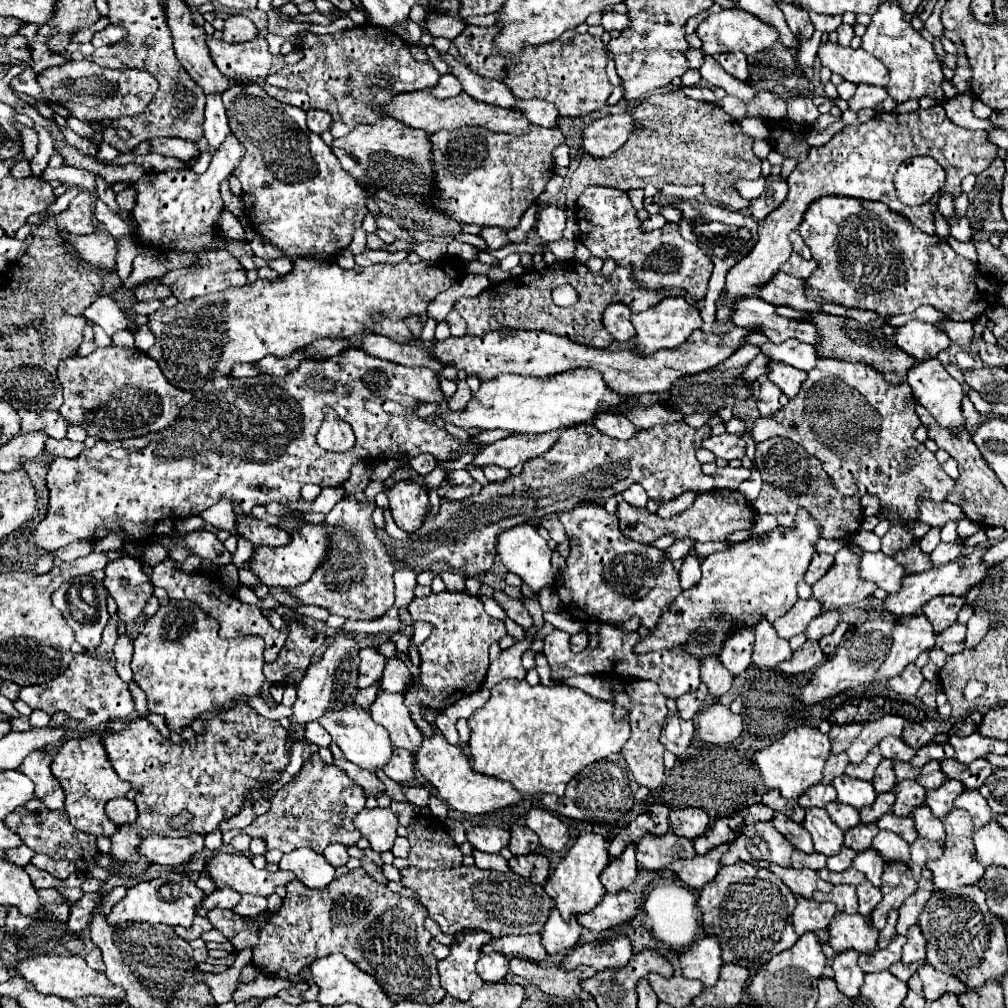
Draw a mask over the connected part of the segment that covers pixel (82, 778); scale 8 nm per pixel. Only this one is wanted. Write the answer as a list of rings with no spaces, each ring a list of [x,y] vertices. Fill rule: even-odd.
[[[108,721],[104,725],[102,731],[98,733],[90,733],[78,739],[68,739],[60,751],[54,755],[52,759],[52,773],[56,775],[56,779],[60,781],[64,793],[66,793],[66,813],[70,823],[86,833],[92,835],[104,835],[104,837],[112,837],[116,833],[118,827],[104,817],[104,805],[110,799],[116,797],[124,797],[132,785],[128,781],[122,781],[116,771],[112,771],[112,765],[108,763],[108,753],[104,751],[104,735],[110,735],[110,731],[122,731],[122,727],[126,727],[126,723],[130,721]]]

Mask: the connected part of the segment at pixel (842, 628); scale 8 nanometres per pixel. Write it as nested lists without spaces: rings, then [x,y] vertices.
[[[838,623],[836,629],[834,629],[834,633],[830,633],[824,639],[819,640],[822,651],[827,655],[834,653],[846,631],[848,631],[848,625],[846,623]]]

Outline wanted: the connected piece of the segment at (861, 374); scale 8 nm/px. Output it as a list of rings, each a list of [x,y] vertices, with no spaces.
[[[820,357],[816,363],[816,369],[808,373],[806,381],[802,383],[802,389],[798,391],[796,397],[790,399],[786,407],[782,407],[774,415],[758,417],[754,421],[752,439],[760,443],[770,437],[788,437],[800,443],[810,455],[816,455],[822,461],[824,471],[828,473],[832,485],[842,495],[848,495],[848,497],[868,495],[868,493],[878,495],[884,511],[880,513],[880,517],[892,521],[890,531],[882,537],[882,553],[894,555],[898,549],[906,549],[914,541],[914,537],[900,525],[900,519],[916,521],[918,499],[944,501],[954,487],[954,479],[948,477],[948,473],[942,469],[936,455],[912,437],[912,433],[920,425],[920,419],[914,407],[916,407],[916,399],[910,391],[908,381],[892,385],[892,383],[886,383],[884,375],[880,375],[876,367],[868,367],[866,363],[850,363],[850,361]]]

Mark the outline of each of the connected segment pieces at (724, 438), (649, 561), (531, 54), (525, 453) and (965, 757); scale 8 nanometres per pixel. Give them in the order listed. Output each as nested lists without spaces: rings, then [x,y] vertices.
[[[718,435],[718,437],[708,437],[704,443],[702,443],[704,449],[712,451],[716,457],[722,457],[726,461],[732,461],[732,459],[742,459],[744,457],[744,441],[736,435]]]
[[[598,503],[566,511],[560,515],[560,523],[570,539],[566,571],[556,583],[562,605],[580,621],[626,623],[632,615],[638,615],[646,629],[656,627],[660,615],[668,611],[672,599],[678,595],[678,571],[666,551],[624,539],[618,517],[604,511]]]
[[[466,25],[466,29],[454,39],[464,63],[478,75],[486,79],[500,79],[506,87],[510,87],[516,99],[544,99],[556,105],[560,115],[588,115],[606,105],[612,83],[606,75],[608,65],[608,47],[600,37],[590,33],[578,33],[574,29],[564,31],[562,37],[544,43],[540,47],[526,47],[522,53],[498,55],[494,53],[494,37],[498,27],[474,27]]]
[[[550,431],[544,435],[508,435],[506,439],[500,439],[492,445],[486,445],[482,453],[476,455],[474,465],[498,465],[504,469],[512,469],[520,463],[524,463],[530,457],[540,457],[544,451],[548,451],[556,439],[564,431]]]
[[[978,731],[968,735],[968,737],[958,737],[958,735],[950,737],[950,745],[954,747],[956,759],[960,763],[972,763],[974,759],[986,757],[990,753],[988,743],[990,743],[990,739],[978,735]]]

